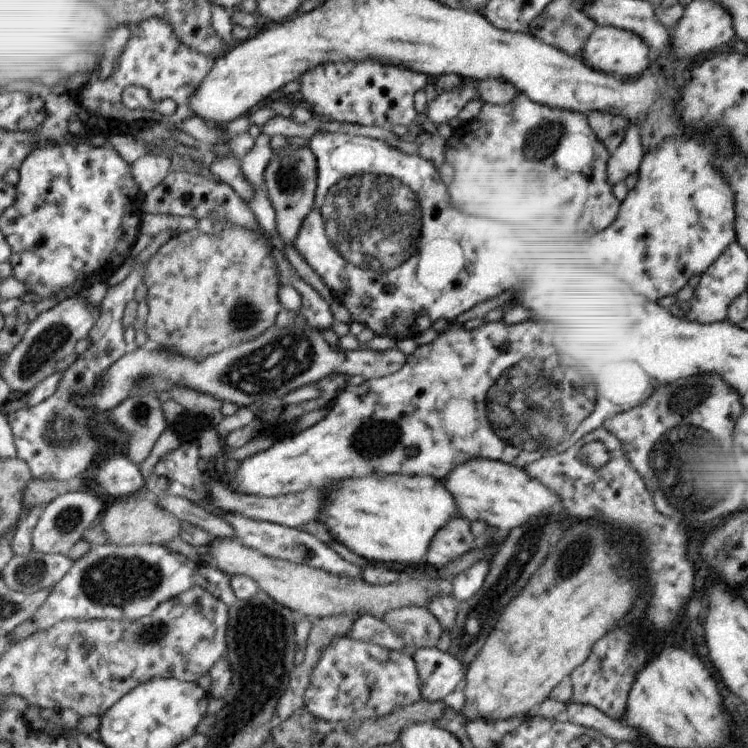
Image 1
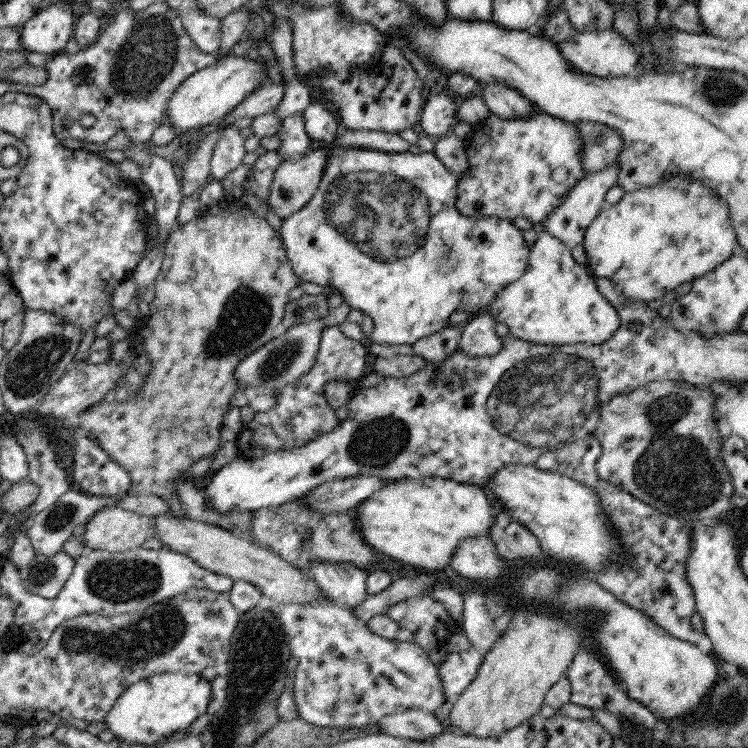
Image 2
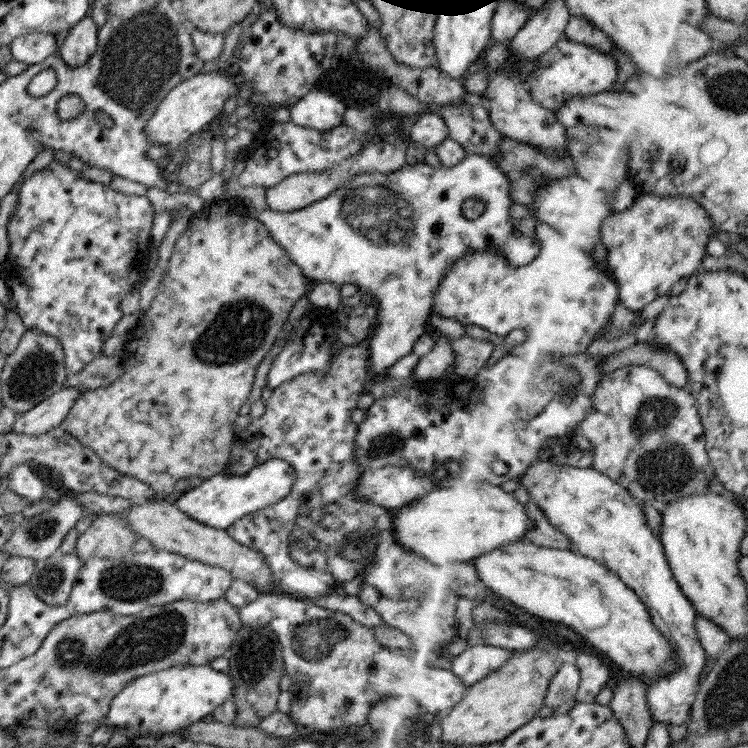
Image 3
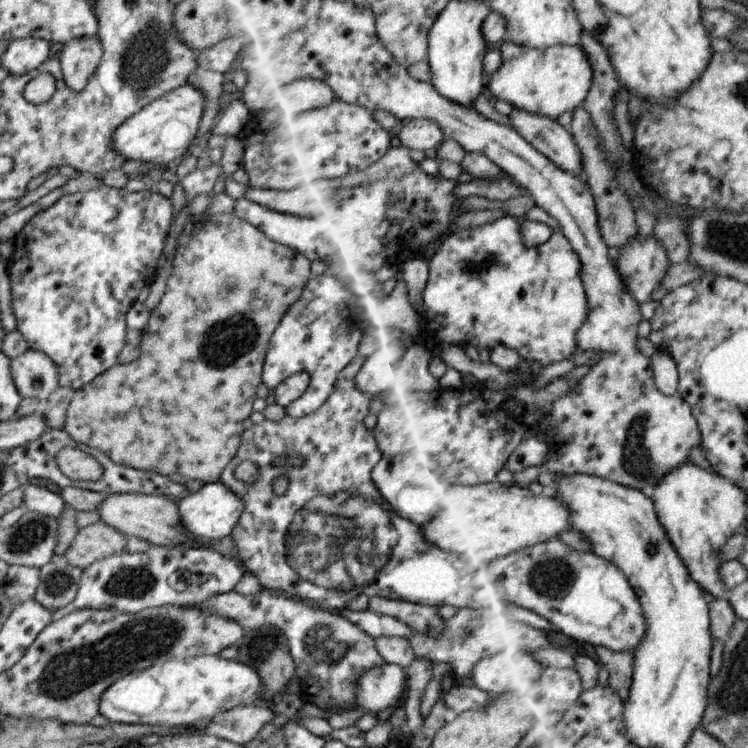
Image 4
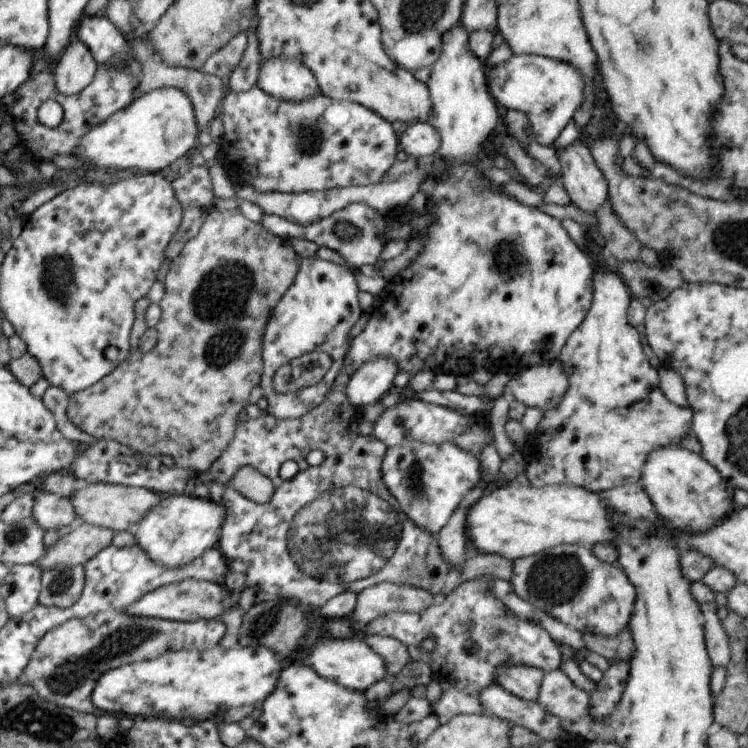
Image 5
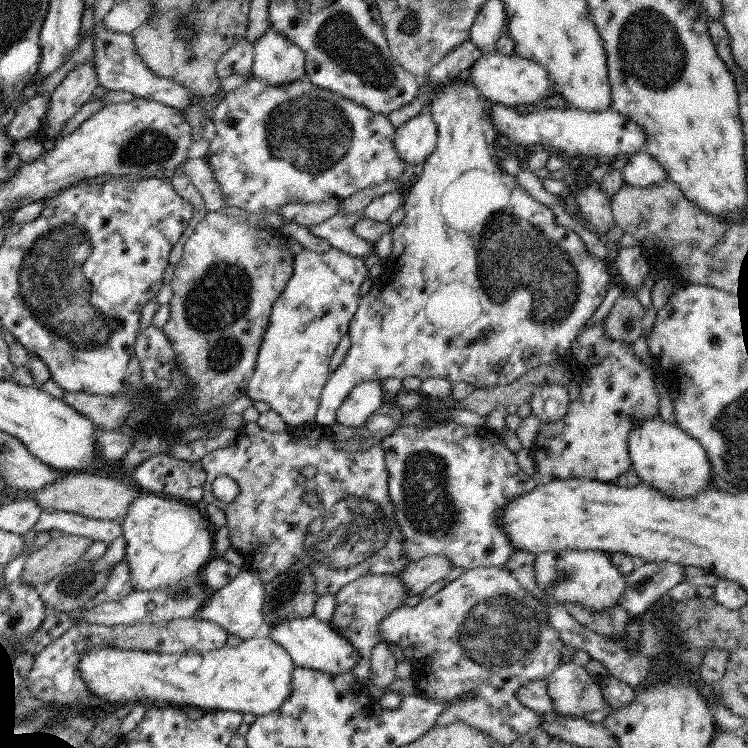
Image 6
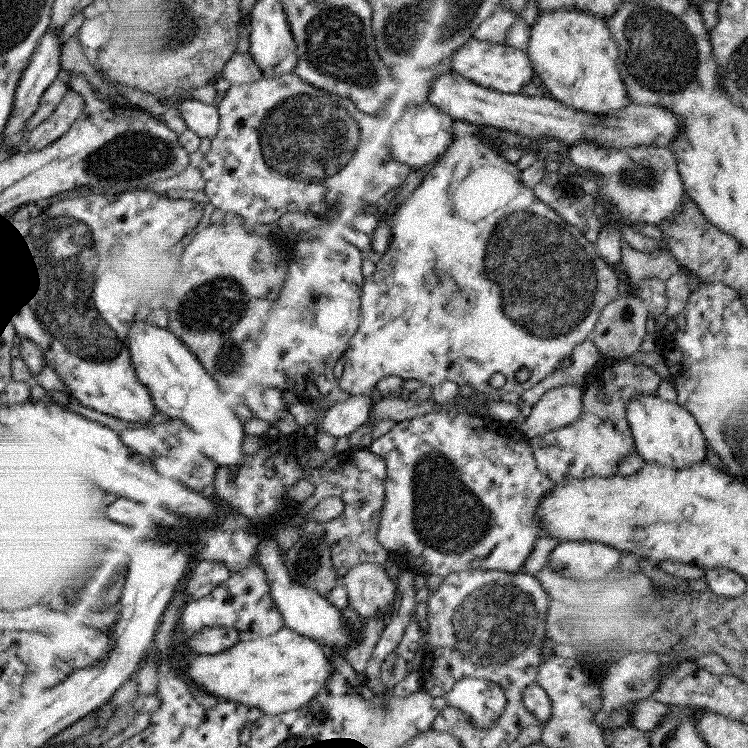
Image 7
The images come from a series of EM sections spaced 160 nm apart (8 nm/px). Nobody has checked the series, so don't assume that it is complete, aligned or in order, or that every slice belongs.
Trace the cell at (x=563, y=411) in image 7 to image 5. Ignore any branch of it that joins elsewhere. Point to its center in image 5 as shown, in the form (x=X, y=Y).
(x=542, y=386)

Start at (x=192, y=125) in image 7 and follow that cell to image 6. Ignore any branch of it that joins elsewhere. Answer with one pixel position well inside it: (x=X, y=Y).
(x=119, y=68)

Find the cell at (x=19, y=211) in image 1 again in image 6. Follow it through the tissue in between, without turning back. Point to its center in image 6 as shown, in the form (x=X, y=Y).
(x=71, y=286)

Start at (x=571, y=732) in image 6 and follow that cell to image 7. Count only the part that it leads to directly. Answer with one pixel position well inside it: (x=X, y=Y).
(x=628, y=742)

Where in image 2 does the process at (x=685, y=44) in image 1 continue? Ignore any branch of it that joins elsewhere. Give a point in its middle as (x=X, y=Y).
(x=732, y=13)

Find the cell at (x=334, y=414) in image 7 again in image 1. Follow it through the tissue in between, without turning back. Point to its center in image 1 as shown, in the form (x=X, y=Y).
(x=364, y=185)

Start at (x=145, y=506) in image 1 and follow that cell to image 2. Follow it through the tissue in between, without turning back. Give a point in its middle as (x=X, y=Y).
(x=114, y=529)

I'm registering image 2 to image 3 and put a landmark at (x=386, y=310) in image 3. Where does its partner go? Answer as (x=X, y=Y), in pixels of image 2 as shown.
(x=387, y=306)

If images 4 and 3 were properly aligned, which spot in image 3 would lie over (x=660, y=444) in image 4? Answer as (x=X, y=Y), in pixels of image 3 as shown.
(x=663, y=444)

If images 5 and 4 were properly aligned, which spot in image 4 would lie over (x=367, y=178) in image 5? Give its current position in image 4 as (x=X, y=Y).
(x=365, y=174)

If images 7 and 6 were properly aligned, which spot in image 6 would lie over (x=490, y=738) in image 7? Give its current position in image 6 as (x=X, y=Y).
(x=488, y=742)

